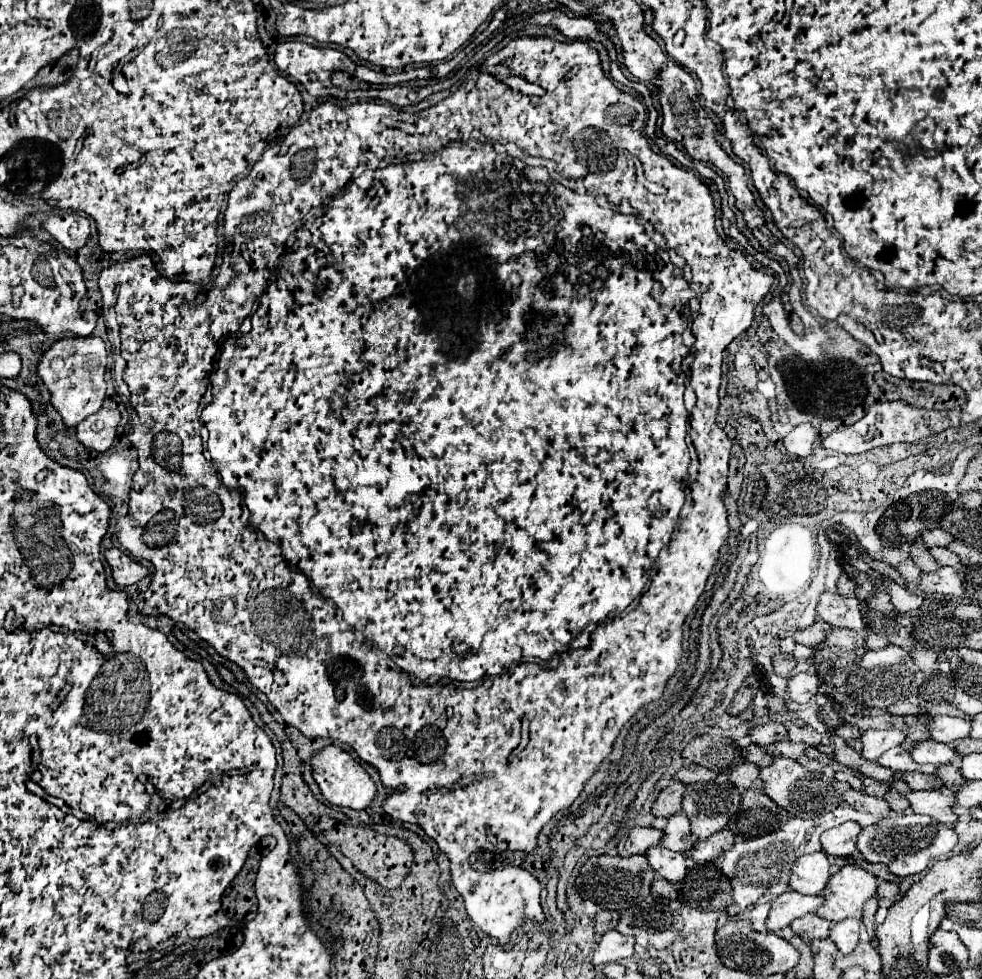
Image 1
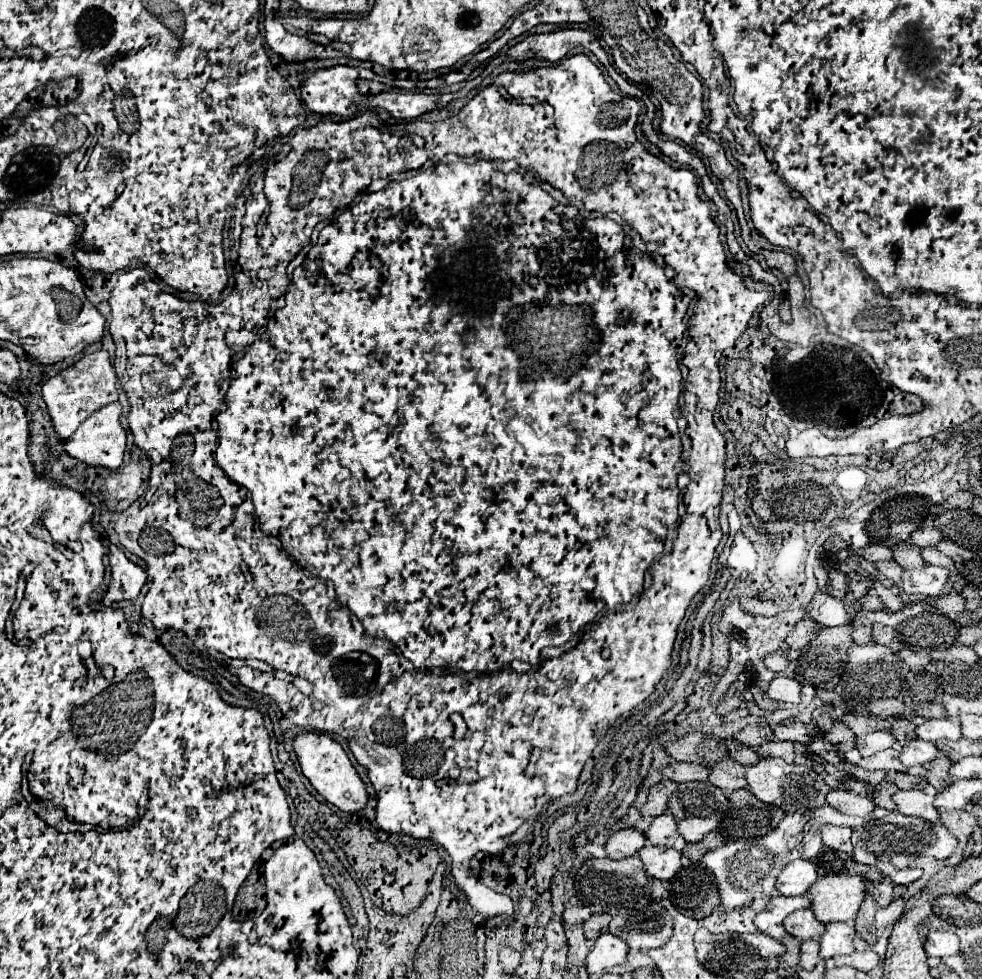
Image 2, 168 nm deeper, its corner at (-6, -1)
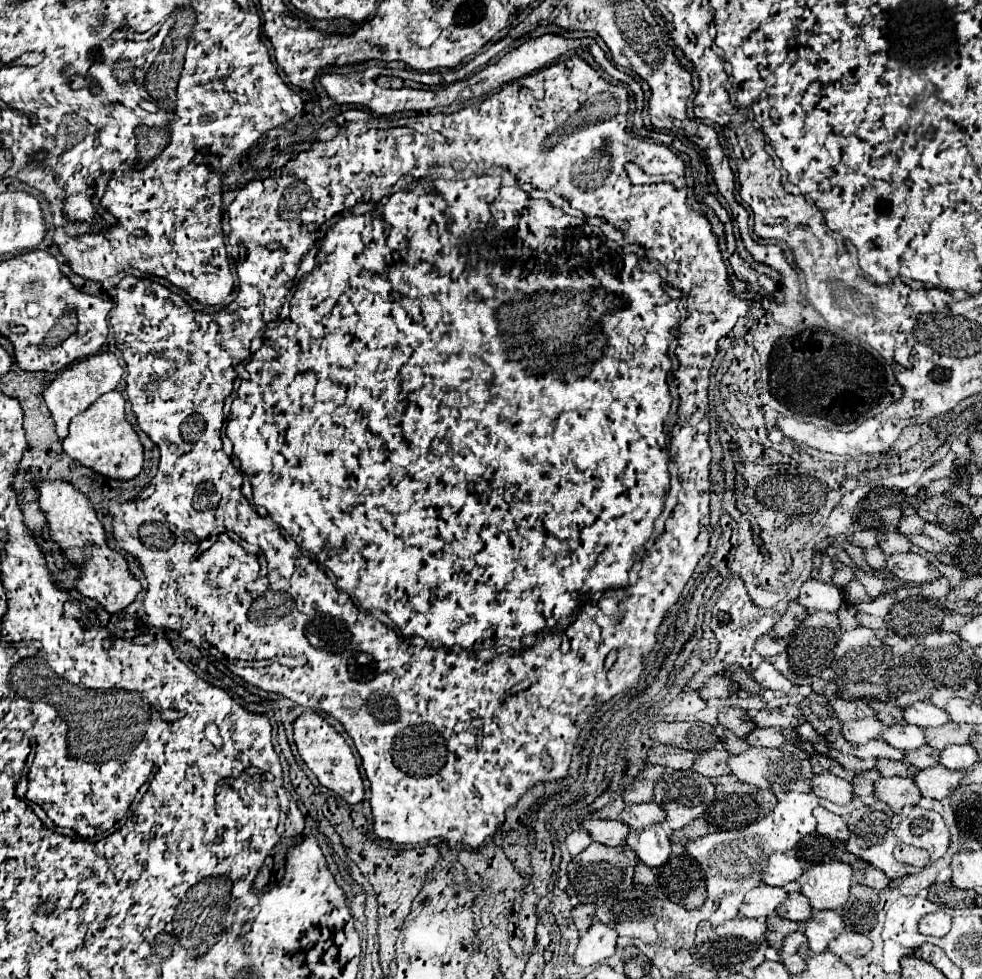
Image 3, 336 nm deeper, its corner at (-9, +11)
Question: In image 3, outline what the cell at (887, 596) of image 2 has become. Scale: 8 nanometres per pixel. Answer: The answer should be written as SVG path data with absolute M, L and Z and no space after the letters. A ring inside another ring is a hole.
M855 570L855 576L865 586L869 596L879 596L883 592L883 588L885 588L885 582L881 578L875 578L875 576L871 576L871 574L863 572L863 570Z

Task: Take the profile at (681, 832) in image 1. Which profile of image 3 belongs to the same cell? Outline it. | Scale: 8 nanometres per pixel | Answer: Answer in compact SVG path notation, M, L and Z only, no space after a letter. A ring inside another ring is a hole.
M645 802L645 804L627 806L619 818L625 824L629 824L633 830L641 830L641 828L647 828L651 824L663 824L665 812L663 812L663 808L659 808L659 804Z

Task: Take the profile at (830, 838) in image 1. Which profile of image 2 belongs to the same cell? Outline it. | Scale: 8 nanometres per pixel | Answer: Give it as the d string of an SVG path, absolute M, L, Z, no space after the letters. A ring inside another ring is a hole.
M824 824L822 826L822 842L828 848L838 850L838 852L852 854L850 834L852 834L852 828L840 828L840 826L832 826L832 824Z

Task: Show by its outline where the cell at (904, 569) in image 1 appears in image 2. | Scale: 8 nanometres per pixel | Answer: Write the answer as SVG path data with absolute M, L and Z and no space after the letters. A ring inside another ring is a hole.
M888 560L888 562L876 562L874 566L876 566L886 578L890 578L890 580L894 582L894 586L900 586L900 576L902 576L902 572L904 572L902 566L898 566L898 564L892 562L892 560Z

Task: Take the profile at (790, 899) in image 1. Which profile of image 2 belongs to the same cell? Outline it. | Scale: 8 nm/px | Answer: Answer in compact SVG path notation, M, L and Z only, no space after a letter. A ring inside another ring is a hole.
M776 896L770 898L770 902L766 904L766 908L756 916L754 924L760 932L766 932L770 926L774 924L782 924L782 920L800 908L810 908L810 900L808 896L800 896L800 898L784 898L784 896Z

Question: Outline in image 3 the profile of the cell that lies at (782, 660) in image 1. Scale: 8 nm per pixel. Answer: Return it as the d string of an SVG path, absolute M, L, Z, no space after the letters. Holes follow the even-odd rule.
M761 636L755 644L755 650L763 656L763 658L771 658L781 654L787 648L787 640L777 638L777 636Z

